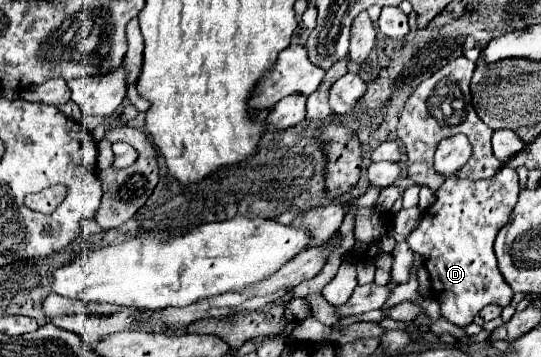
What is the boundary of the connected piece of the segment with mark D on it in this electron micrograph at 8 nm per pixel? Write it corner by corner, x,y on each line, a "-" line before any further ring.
502,167
494,177
480,179
480,181
450,177
436,191
436,203
424,211
420,225
408,237
410,249
424,257
426,269
430,273
430,283
432,283
430,291
432,291
432,297
440,303
440,315
458,327
470,325
482,307
490,303
506,307
514,297
514,291
498,271
496,255
494,255
494,239
498,231
508,223
510,213
518,201
518,193
520,193
518,175
510,167

